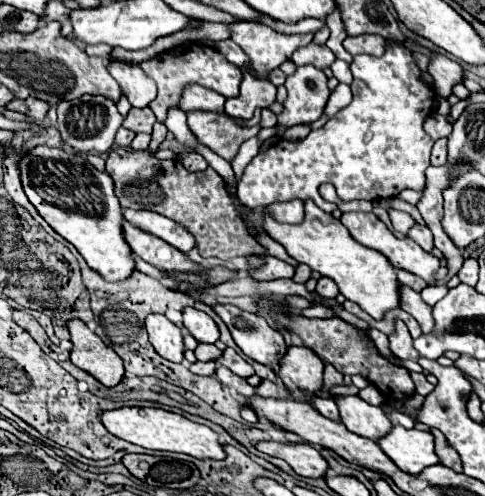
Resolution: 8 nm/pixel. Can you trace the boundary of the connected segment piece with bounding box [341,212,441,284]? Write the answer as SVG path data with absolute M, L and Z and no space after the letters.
M347 212L347 214L341 216L341 222L343 222L343 226L349 230L349 234L351 234L359 244L363 244L363 246L367 246L367 248L373 248L373 250L377 250L377 252L381 252L381 254L385 254L395 268L409 270L409 272L421 276L427 284L435 284L435 282L437 282L437 280L435 280L435 274L437 274L437 270L441 268L441 260L439 260L433 252L425 252L425 250L423 250L417 242L413 242L411 238L403 238L403 240L397 238L373 212Z

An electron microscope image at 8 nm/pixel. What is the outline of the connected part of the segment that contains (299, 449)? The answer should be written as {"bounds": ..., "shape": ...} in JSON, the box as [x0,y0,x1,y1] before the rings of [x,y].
{"bounds":[257,442,329,478],"shape":[[[259,442],[257,450],[275,458],[283,458],[289,466],[305,478],[325,478],[329,464],[311,444],[283,444],[283,442]]]}

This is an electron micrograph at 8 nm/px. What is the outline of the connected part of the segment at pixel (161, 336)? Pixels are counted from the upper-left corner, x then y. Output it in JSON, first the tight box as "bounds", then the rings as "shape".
{"bounds":[145,314,185,362],"shape":[[[149,314],[145,320],[145,328],[159,356],[171,362],[183,360],[183,352],[185,352],[183,336],[181,336],[181,330],[171,320],[167,320],[163,314]]]}

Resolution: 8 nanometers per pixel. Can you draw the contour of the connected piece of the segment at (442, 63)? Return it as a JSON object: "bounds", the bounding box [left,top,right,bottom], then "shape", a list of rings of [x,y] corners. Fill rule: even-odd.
{"bounds":[429,52,463,98],"shape":[[[429,52],[429,74],[435,80],[435,88],[439,96],[447,98],[451,94],[451,86],[461,82],[463,78],[463,68],[451,60],[449,56],[443,56],[439,52]]]}

